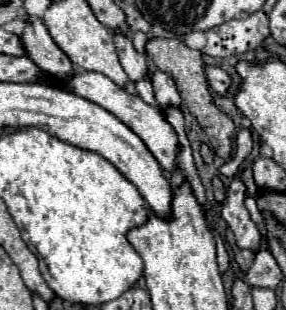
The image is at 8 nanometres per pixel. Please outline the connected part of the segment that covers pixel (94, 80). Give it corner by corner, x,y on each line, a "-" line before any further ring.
75,72
71,78
67,78
67,86
73,94
99,104
101,108
105,108
107,112
115,114
125,126
129,126
149,148
149,152
155,156
155,160
163,166
163,170
171,172
175,168
175,154
179,150
177,144
177,134
173,132
173,128
167,124
167,120
163,118
161,110
157,106
149,106
145,104
139,96
129,94
127,90
119,88
115,82
111,82
107,76
99,74
99,72

